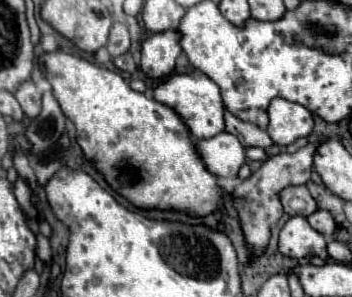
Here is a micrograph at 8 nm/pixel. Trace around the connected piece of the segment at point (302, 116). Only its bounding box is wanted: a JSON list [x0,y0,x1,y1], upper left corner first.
[268,99,314,145]

